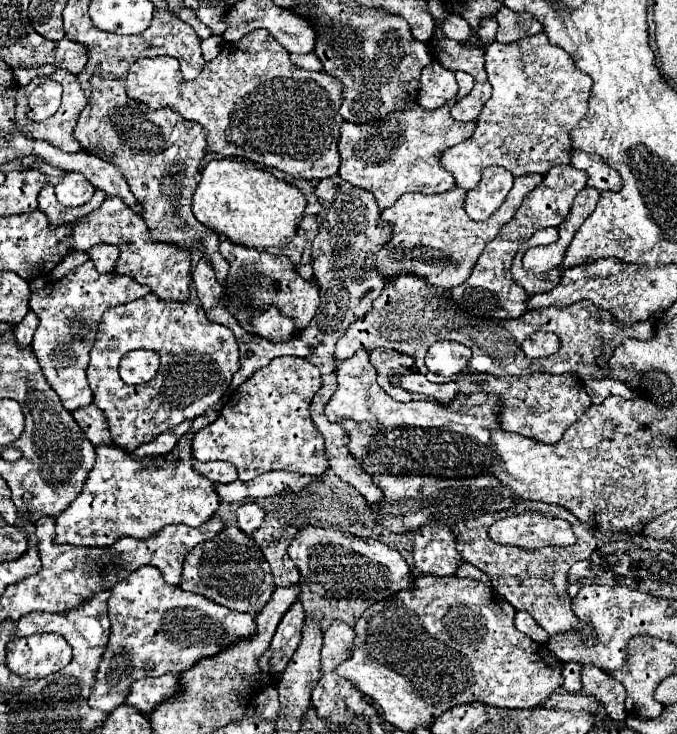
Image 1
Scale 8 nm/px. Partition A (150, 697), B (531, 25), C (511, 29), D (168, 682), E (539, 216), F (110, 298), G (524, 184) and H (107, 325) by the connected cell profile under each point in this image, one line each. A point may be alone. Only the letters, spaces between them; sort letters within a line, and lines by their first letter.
A D
B C
E
F
G
H

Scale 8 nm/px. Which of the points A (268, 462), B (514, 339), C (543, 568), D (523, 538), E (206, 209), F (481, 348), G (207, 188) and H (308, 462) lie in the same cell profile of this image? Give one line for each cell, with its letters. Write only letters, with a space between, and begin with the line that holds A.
A H
B F
C
D
E G

